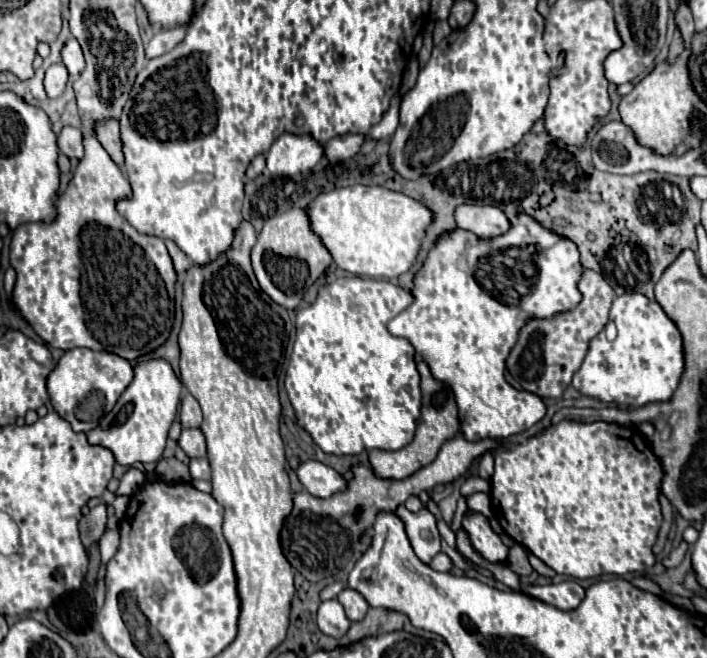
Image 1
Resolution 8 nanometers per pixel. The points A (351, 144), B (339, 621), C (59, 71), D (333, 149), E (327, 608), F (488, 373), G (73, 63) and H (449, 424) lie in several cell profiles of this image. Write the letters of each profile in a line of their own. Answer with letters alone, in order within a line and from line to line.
A D
B E
C
F
G
H

